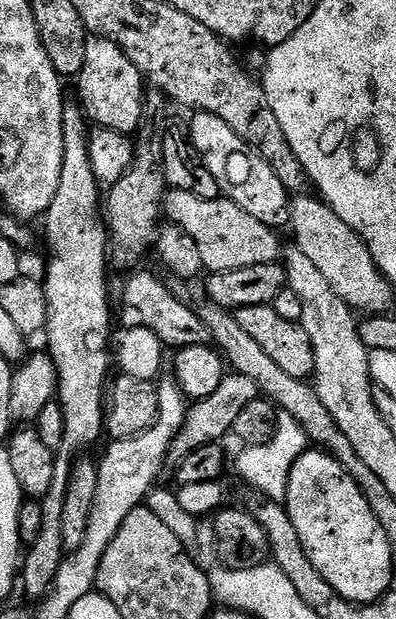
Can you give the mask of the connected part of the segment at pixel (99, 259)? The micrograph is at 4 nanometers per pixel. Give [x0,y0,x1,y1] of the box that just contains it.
[22,106,112,600]

